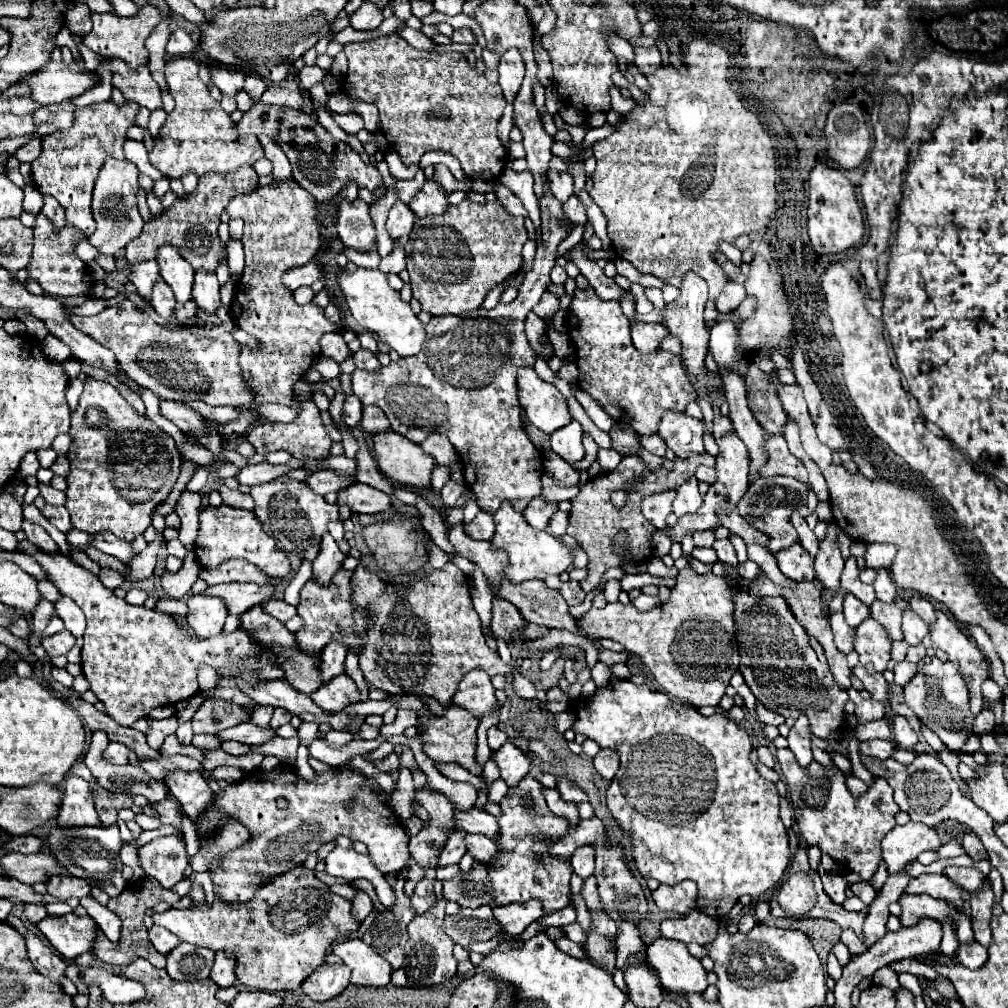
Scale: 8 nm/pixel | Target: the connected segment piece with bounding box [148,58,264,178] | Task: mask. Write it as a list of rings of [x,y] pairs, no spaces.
[[[192,58],[168,60],[166,74],[176,106],[154,138],[154,148],[148,154],[154,168],[164,172],[166,178],[180,178],[184,172],[202,176],[206,172],[230,172],[242,164],[254,164],[264,156],[258,138],[238,134],[236,122],[222,110],[220,102],[210,96],[208,86],[198,76],[198,64]]]

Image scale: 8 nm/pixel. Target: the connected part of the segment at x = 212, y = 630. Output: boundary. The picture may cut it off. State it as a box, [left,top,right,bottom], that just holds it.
[186,596,228,638]

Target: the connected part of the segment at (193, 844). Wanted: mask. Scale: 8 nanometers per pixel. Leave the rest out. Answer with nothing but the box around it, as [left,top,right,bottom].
[180,806,198,858]

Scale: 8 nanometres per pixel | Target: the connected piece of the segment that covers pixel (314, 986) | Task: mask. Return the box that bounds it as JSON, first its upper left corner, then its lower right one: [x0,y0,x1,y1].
[302,964,350,1002]

